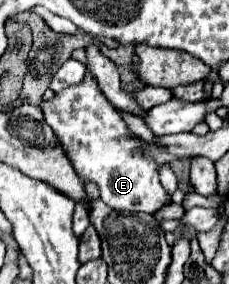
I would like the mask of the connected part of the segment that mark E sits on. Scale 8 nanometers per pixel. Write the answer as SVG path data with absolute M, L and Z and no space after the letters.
M89 73L85 83L69 87L69 91L59 91L51 101L45 101L43 113L67 151L77 175L83 181L97 183L101 201L111 209L127 213L155 213L163 205L169 205L169 193L159 183L157 165L143 157L141 141L125 127L115 107L99 91Z

